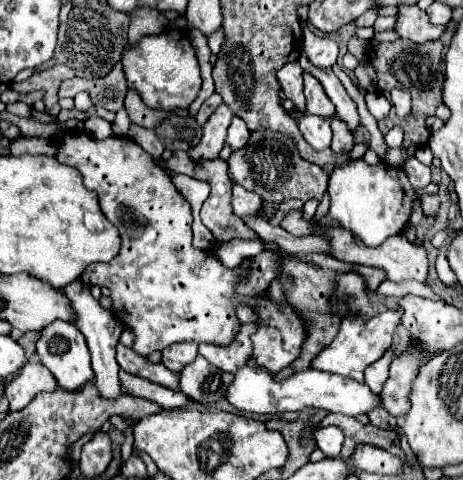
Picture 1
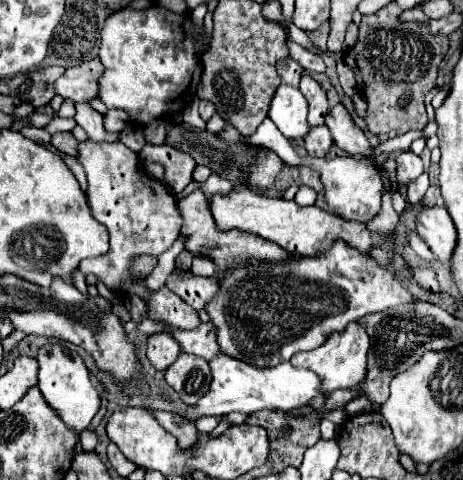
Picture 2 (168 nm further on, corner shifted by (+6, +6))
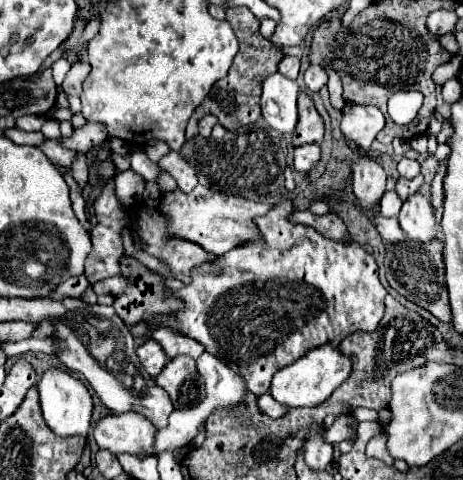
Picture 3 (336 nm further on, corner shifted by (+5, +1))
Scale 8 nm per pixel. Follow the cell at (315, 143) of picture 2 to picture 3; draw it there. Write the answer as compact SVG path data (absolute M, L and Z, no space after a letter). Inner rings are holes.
M315 143L295 147L295 153L293 153L293 169L307 173L307 171L311 171L317 165L319 157L321 157L321 149Z

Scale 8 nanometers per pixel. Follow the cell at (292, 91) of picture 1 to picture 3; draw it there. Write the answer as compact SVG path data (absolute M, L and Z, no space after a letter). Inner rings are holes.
M283 57L279 63L279 73L289 79L297 79L299 75L299 57Z

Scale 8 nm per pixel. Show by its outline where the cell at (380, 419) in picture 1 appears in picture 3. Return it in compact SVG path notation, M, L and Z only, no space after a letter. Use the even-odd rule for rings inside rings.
M317 347L305 353L295 363L277 371L271 381L271 397L285 407L315 407L329 399L329 395L349 377L351 365L337 347Z

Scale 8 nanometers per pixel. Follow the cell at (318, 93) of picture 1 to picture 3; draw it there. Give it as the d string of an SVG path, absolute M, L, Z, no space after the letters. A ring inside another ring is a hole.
M301 93L297 99L297 109L299 109L299 121L293 131L293 147L307 145L307 143L319 145L323 141L323 119L313 107L311 97Z

